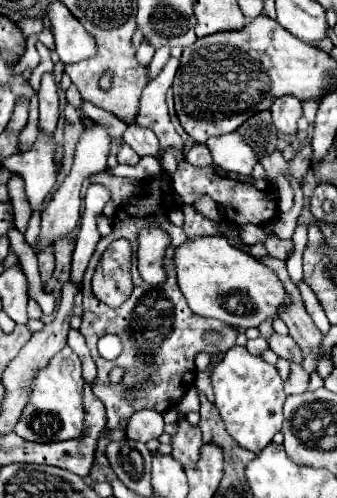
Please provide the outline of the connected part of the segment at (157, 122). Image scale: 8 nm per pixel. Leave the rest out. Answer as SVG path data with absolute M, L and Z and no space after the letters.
M170 58L168 64L164 66L164 70L158 74L158 78L152 80L144 88L144 92L140 96L140 108L134 118L136 126L150 128L158 136L162 150L166 146L182 148L182 144L184 144L182 138L178 136L178 132L174 130L170 116L168 116L168 108L166 108L166 92L172 86L176 68L178 68L178 60Z

